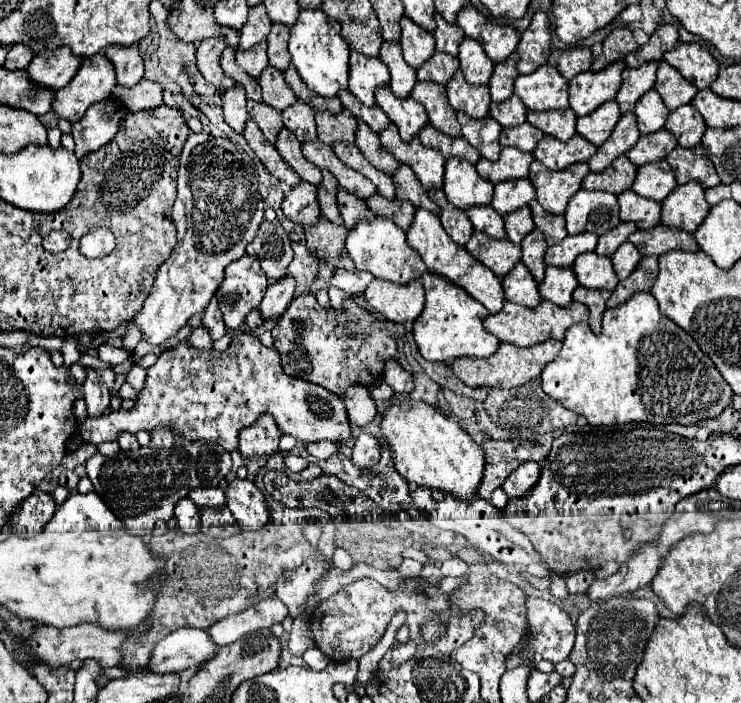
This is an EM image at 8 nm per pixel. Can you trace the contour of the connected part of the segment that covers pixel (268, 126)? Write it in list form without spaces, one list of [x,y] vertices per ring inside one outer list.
[[[248,101],[248,111],[254,123],[258,123],[258,127],[262,129],[264,137],[276,145],[276,137],[280,133],[282,125],[282,113],[276,111],[274,107],[268,107],[266,103],[256,103],[256,101]]]

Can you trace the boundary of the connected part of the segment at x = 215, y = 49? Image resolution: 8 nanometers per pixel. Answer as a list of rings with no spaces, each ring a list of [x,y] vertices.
[[[208,39],[208,41],[200,43],[200,47],[196,51],[196,67],[198,67],[198,71],[202,73],[202,77],[210,85],[214,85],[214,87],[218,87],[222,91],[232,89],[236,85],[220,69],[220,53],[224,51],[224,47],[226,47],[224,39]]]

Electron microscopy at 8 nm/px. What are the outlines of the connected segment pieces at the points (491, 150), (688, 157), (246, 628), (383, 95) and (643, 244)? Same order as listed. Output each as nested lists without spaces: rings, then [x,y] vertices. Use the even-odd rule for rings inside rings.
[[[458,113],[458,123],[462,127],[462,137],[478,149],[478,153],[490,161],[496,161],[500,157],[500,131],[502,125],[492,119],[492,117],[484,117],[484,119],[472,119],[464,113]]]
[[[702,145],[692,147],[692,149],[684,149],[684,147],[676,147],[672,153],[668,153],[666,161],[670,163],[676,181],[688,183],[690,179],[696,179],[702,183],[702,187],[716,187],[720,185],[720,177],[716,173],[716,169],[712,167],[712,161],[706,155],[706,149]]]
[[[270,597],[270,599],[264,599],[264,601],[248,607],[246,611],[242,611],[238,615],[220,619],[208,631],[210,631],[212,639],[220,647],[224,647],[224,645],[234,643],[236,639],[240,639],[246,633],[252,633],[252,631],[258,631],[264,627],[272,627],[274,623],[280,623],[286,615],[288,615],[288,607],[280,599]]]
[[[380,87],[380,91],[376,91],[376,105],[398,127],[404,143],[410,143],[428,125],[424,107],[420,107],[420,103],[416,103],[412,97],[396,99],[390,87]]]
[[[656,225],[652,229],[638,229],[628,237],[642,255],[662,255],[666,251],[698,251],[698,243],[692,233],[668,225]]]

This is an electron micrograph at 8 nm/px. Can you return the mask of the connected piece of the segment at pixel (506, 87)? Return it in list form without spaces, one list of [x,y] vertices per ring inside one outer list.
[[[512,53],[506,61],[502,61],[494,67],[494,73],[488,83],[490,93],[492,93],[492,101],[496,101],[496,103],[506,101],[514,93],[514,79],[518,77],[516,61],[518,61],[518,55]]]

